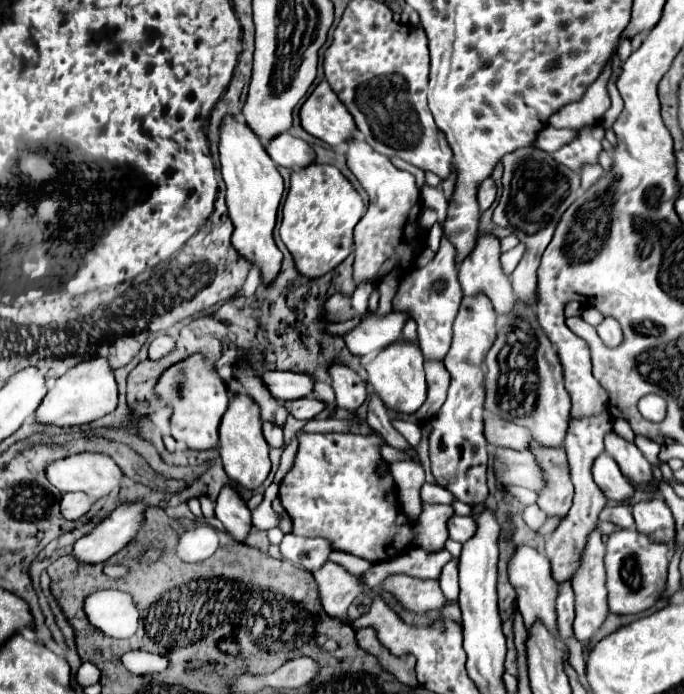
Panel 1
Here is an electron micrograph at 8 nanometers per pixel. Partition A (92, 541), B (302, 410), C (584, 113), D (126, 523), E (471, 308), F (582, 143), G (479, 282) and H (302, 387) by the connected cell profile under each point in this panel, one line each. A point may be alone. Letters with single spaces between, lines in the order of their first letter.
A D
B
C
E
F
G
H

